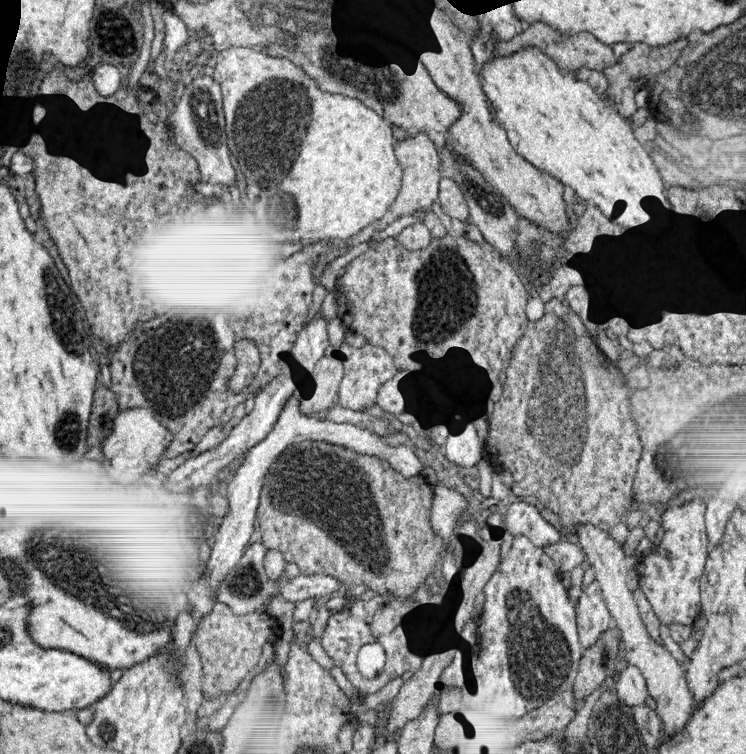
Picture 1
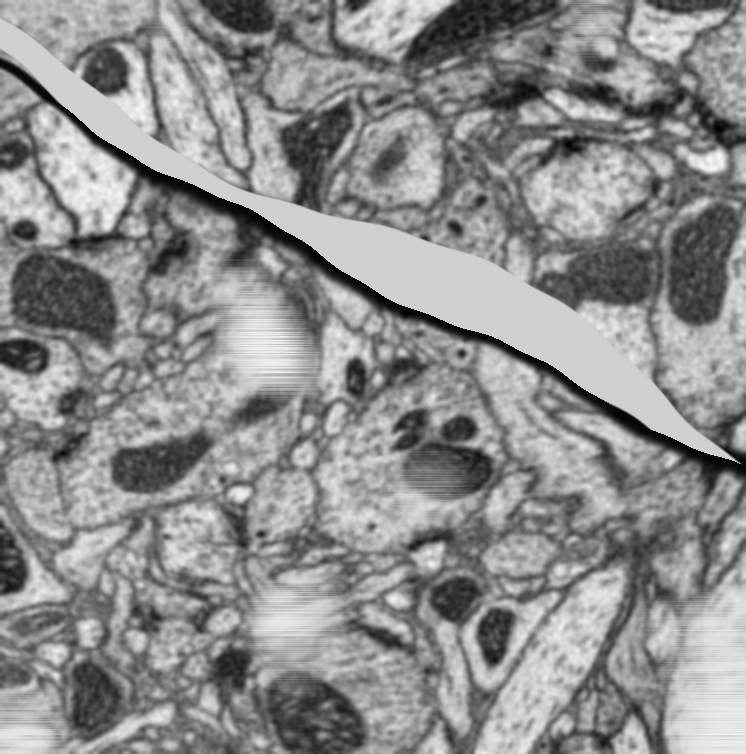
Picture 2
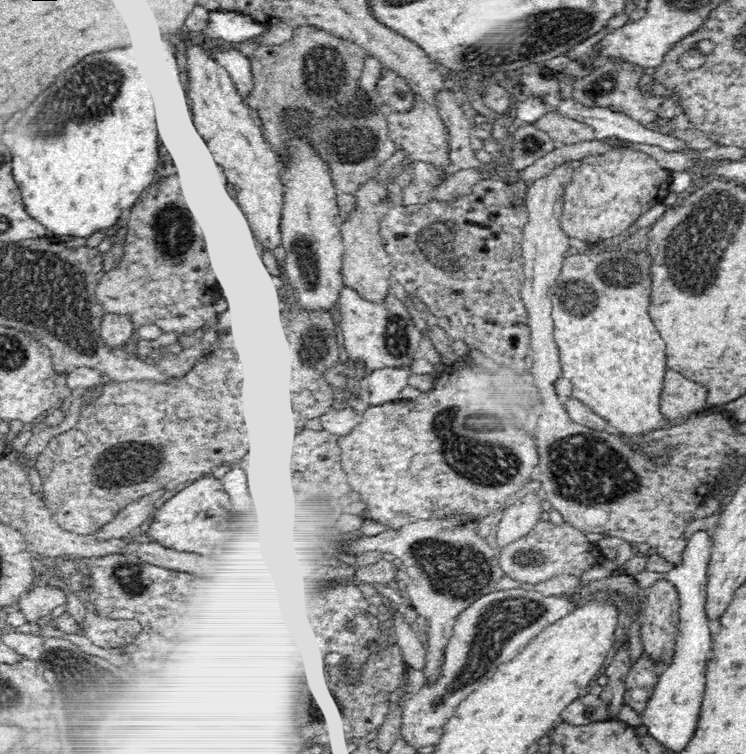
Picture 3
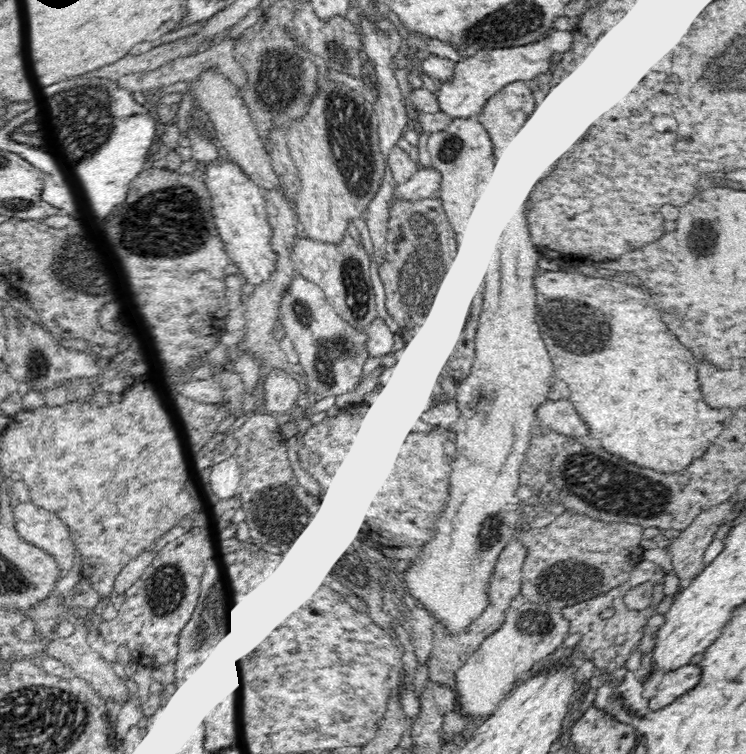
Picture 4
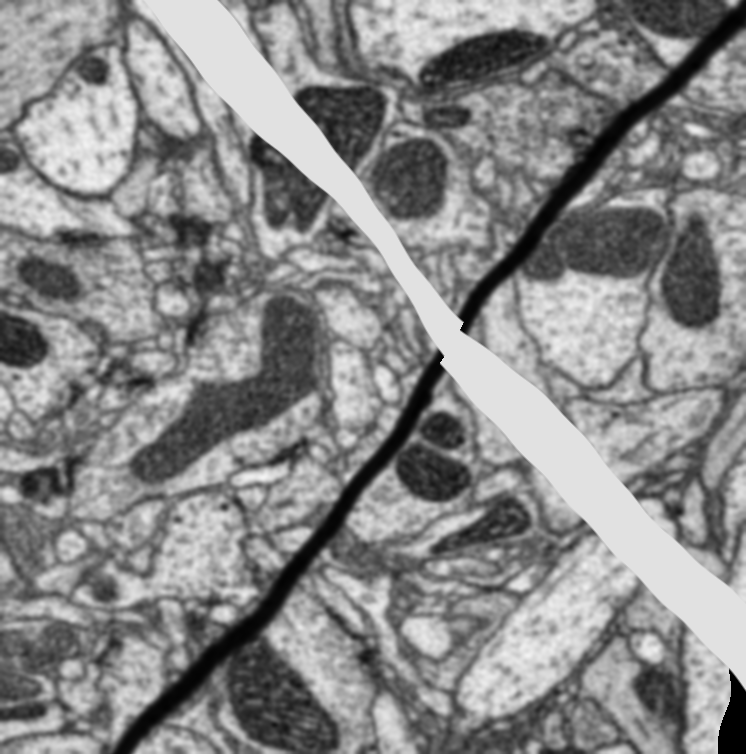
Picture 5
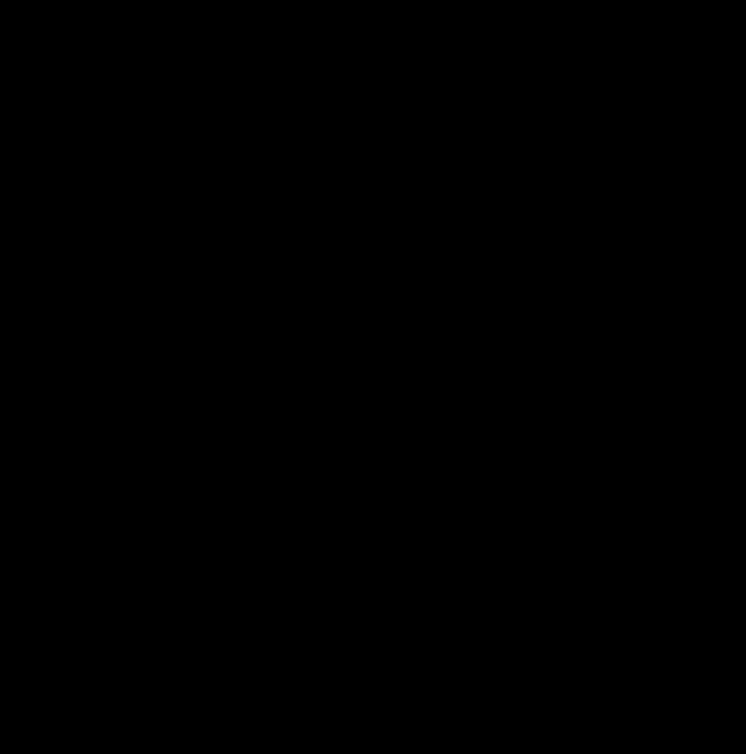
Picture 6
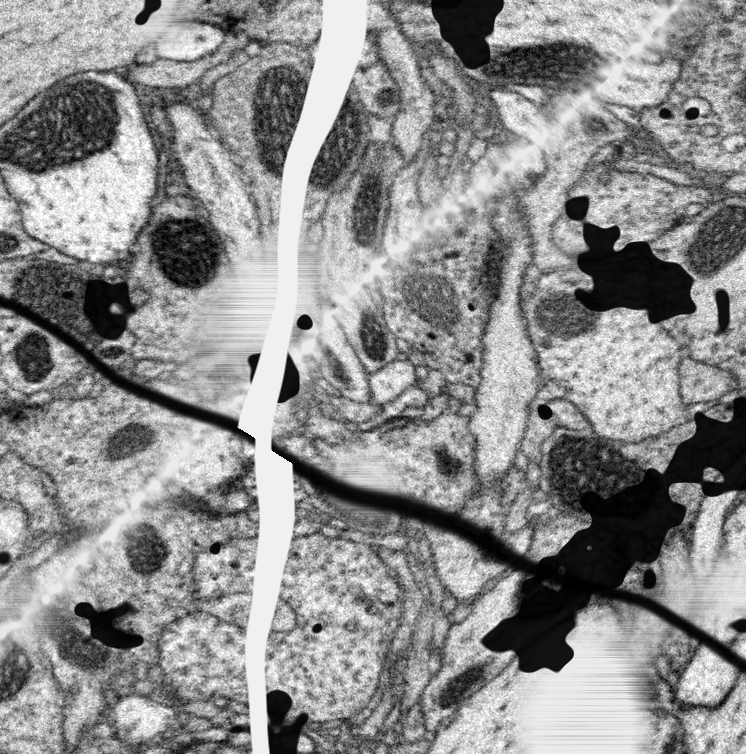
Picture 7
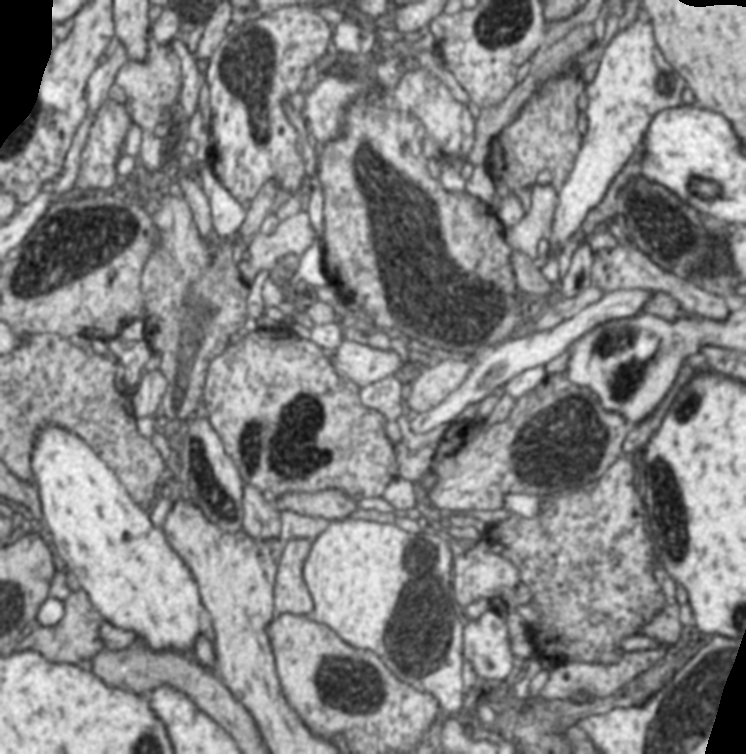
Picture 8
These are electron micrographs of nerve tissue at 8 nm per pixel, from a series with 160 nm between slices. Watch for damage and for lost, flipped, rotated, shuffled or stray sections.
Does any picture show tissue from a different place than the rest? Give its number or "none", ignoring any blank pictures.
none

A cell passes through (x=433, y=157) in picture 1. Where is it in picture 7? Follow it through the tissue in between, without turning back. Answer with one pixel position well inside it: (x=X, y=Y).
(x=699, y=383)

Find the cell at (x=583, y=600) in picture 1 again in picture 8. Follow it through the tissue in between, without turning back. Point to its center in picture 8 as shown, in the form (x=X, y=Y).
(x=192, y=82)

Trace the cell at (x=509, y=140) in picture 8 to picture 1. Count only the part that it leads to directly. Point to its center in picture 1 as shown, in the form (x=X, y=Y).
(x=230, y=645)

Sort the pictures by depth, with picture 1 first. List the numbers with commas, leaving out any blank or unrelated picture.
1, 8, 5, 2, 3, 7, 4

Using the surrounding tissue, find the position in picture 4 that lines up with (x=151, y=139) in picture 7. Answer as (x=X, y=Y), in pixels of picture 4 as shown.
(x=139, y=121)

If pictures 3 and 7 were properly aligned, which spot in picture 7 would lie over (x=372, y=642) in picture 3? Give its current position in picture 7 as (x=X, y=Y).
(x=384, y=625)

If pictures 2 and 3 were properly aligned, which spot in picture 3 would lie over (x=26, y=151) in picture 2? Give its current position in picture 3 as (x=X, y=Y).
(x=5, y=153)

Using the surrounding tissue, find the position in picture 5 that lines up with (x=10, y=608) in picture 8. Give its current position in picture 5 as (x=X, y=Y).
(x=650, y=689)

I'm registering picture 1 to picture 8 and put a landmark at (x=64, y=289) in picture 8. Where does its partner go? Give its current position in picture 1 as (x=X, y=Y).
(x=702, y=408)

